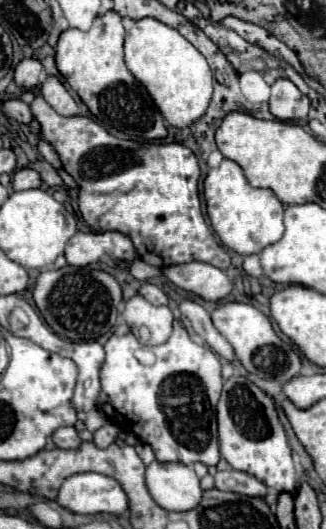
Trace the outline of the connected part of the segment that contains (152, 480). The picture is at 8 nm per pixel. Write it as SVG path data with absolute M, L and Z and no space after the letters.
M151 462L145 470L145 484L153 500L165 510L191 510L203 494L191 466L179 462Z

